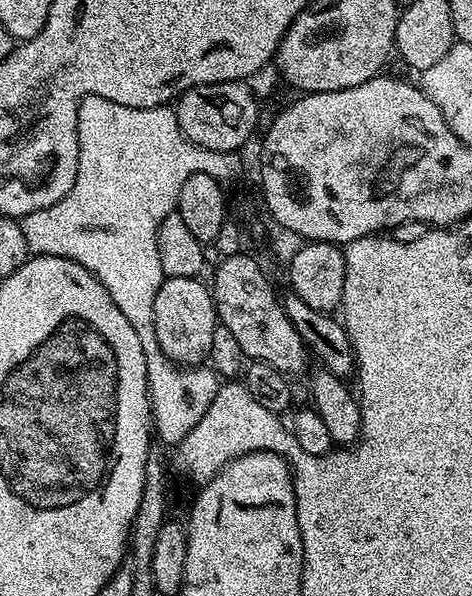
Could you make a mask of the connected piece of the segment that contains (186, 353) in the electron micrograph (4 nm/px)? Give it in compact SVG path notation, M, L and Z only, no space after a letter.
M168 277L153 302L153 323L157 323L157 343L170 361L184 367L199 367L211 356L213 331L217 324L210 288L199 277Z

